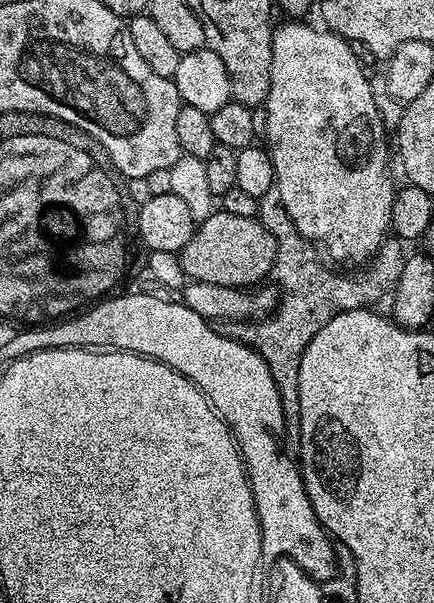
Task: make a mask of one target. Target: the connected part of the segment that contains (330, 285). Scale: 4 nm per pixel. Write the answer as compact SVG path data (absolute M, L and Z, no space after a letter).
M275 186L269 188L269 192L265 192L265 196L258 199L258 220L270 232L277 244L277 256L270 277L275 278L276 284L274 283L274 285L277 287L279 295L277 305L273 310L275 318L267 318L264 322L256 324L253 345L261 356L261 360L265 360L265 364L269 366L269 372L273 374L273 384L277 384L277 392L281 396L283 415L288 427L295 428L299 424L297 376L301 356L305 352L309 340L313 340L313 336L317 336L317 332L321 332L321 328L325 328L325 324L329 324L329 320L333 320L333 316L337 316L341 312L353 312L374 307L379 304L375 302L381 301L386 294L388 297L395 281L401 276L401 268L405 268L409 250L408 247L403 247L406 245L400 239L391 236L384 241L382 248L382 253L387 254L387 258L391 262L376 261L370 267L372 270L364 278L342 278L339 274L330 274L319 263L320 255L317 253L316 247L307 239L302 238L297 232L293 220L289 220L283 203L279 200L279 189Z

